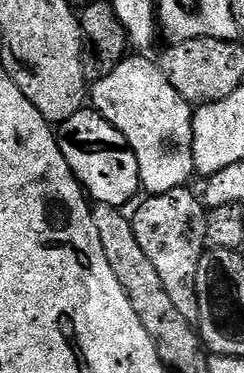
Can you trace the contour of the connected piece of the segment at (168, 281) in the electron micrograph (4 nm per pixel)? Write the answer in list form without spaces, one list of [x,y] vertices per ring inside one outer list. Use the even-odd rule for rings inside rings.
[[[191,187],[175,188],[166,194],[148,196],[135,205],[136,213],[131,213],[130,219],[134,238],[138,238],[138,246],[142,246],[146,258],[158,270],[158,278],[162,278],[162,286],[178,309],[182,318],[199,321],[198,290],[198,262],[206,251],[206,218],[208,213],[204,201],[199,195],[191,192]]]

